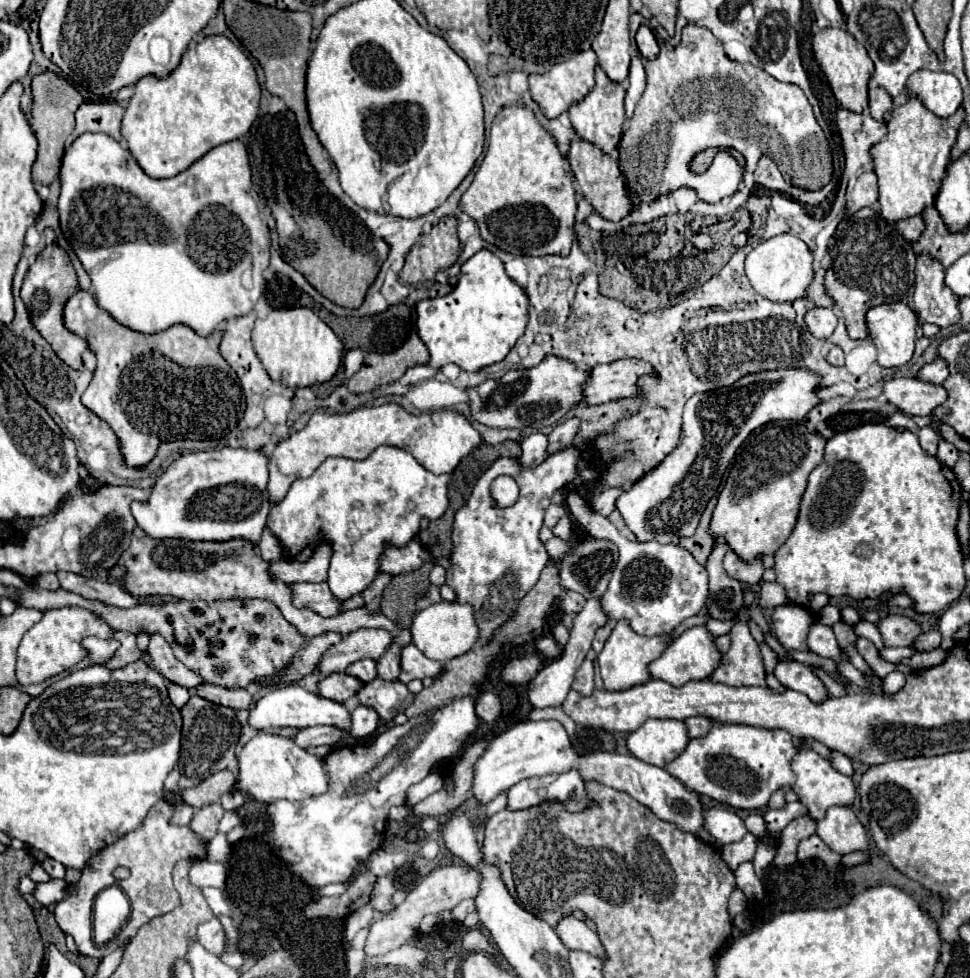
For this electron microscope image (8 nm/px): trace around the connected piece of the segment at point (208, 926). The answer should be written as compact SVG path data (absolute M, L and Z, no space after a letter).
M214 916L212 920L208 920L208 922L204 922L204 924L198 926L198 942L200 942L208 952L212 952L212 954L216 954L216 956L220 956L222 950L224 950L224 938L226 938L224 928L222 928L222 924L218 922L216 916Z

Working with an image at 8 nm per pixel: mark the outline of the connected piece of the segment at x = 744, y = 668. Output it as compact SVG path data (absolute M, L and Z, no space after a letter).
M736 622L730 630L732 644L714 668L710 680L728 686L760 686L768 688L760 646L752 638L748 624Z

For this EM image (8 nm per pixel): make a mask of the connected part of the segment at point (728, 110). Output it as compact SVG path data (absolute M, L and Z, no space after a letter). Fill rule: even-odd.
M696 24L684 26L684 30L682 30L682 40L680 40L680 44L678 44L676 48L660 52L658 58L654 58L654 60L642 58L642 62L644 62L644 68L646 68L648 84L646 84L646 90L644 90L644 96L640 98L640 104L636 104L636 110L634 110L634 116L630 118L630 122L628 122L628 128L624 130L624 136L622 136L622 142L620 142L622 150L620 150L620 158L618 158L620 170L622 170L622 174L626 176L626 184L628 184L628 190L630 190L632 196L646 196L646 194L650 194L650 192L654 192L654 194L668 194L668 192L678 190L678 188L682 188L682 186L690 186L690 188L698 190L698 196L700 196L700 200L704 200L704 202L718 202L720 198L732 196L732 194L738 190L740 170L738 170L738 174L736 174L736 172L728 172L728 170L726 170L726 172L724 172L724 170L716 170L716 172L714 172L714 170L708 168L704 174L698 174L698 176L696 176L696 174L692 174L692 172L688 170L688 162L690 162L700 150L704 150L704 148L708 148L708 146L716 146L716 148L736 148L736 150L744 152L744 156L746 156L746 164L744 164L742 170L754 170L758 158L762 156L762 150L760 150L758 140L760 140L760 142L764 140L764 154L772 156L772 160L774 160L774 162L778 164L778 168L790 178L790 182L792 182L794 186L804 188L804 190L818 190L818 188L822 188L824 184L830 182L830 178L832 178L832 154L830 154L830 146L828 146L828 140L826 140L822 128L818 126L818 122L816 122L816 118L814 118L814 112L812 112L810 102L808 102L808 98L806 98L806 94L802 92L800 86L780 82L780 80L776 80L774 76L770 76L768 72L764 72L760 66L754 66L754 64L750 64L750 62L734 62L734 60L730 60L730 58L726 56L724 48L722 48L722 42L720 42L708 28L696 26ZM750 116L752 116L752 120L756 120L758 140L754 140L752 126L750 126L750 122L746 122L746 120L750 120Z

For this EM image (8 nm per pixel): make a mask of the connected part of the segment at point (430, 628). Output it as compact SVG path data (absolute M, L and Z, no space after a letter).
M440 602L420 610L412 618L410 632L412 632L412 644L420 652L424 652L424 656L428 656L430 660L440 660L440 662L446 662L450 658L464 654L478 640L478 628L474 622L472 606L458 604L458 602Z

